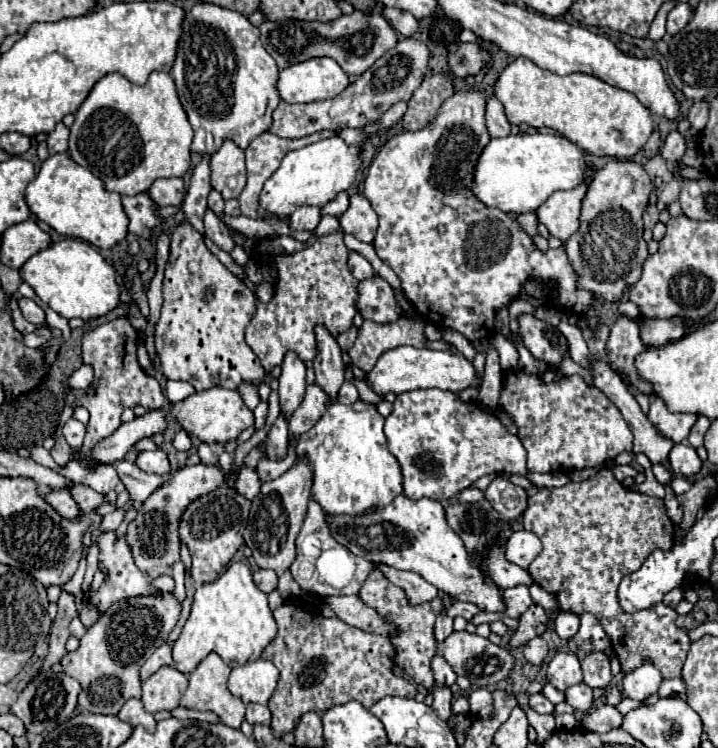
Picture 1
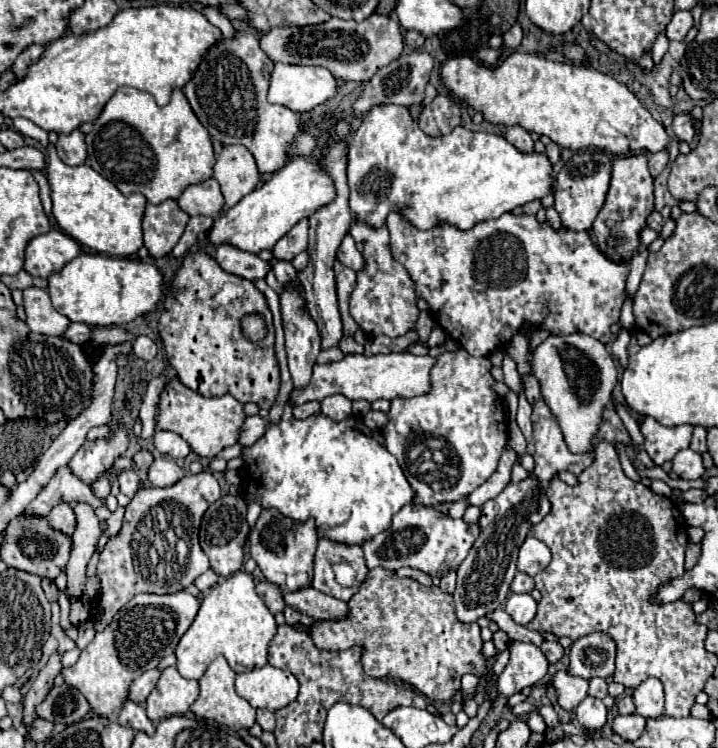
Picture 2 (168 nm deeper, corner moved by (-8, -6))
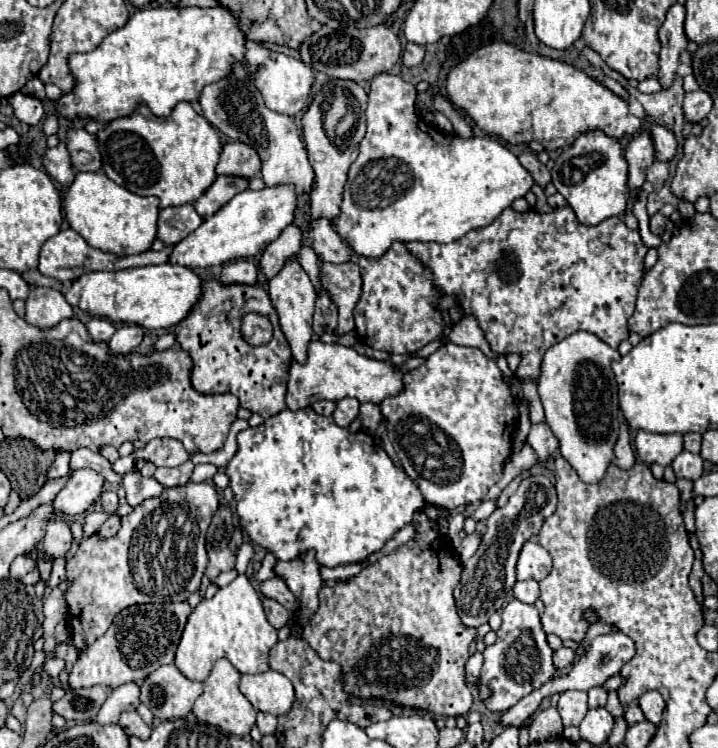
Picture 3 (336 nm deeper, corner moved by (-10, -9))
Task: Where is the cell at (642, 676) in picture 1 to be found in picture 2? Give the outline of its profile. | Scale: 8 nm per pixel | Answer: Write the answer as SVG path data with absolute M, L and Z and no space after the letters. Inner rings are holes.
M650 677L640 687L636 687L632 697L638 715L646 719L656 719L664 713L664 691L662 683L656 677Z

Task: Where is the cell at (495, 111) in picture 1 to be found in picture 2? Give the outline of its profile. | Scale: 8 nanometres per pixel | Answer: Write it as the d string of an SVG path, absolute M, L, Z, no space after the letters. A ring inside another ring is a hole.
M516 125L508 127L504 137L506 137L508 143L512 143L514 147L518 147L518 151L522 151L522 153L534 151L534 141L532 141L530 133L526 129L522 129L522 127L516 127Z

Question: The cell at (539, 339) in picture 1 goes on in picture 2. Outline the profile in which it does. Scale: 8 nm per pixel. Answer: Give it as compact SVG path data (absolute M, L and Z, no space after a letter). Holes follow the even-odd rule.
M550 335L534 351L534 375L540 381L540 393L564 433L572 453L592 451L592 439L602 423L602 411L612 401L612 389L618 383L616 361L604 343L586 335Z

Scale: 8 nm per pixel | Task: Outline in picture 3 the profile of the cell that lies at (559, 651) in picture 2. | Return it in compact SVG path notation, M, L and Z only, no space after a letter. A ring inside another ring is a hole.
M562 646L560 650L554 652L554 666L556 668L568 668L574 662L574 650Z

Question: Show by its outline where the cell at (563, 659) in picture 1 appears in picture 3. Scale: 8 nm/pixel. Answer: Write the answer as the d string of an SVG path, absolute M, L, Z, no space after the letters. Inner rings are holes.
M566 690L560 694L558 712L564 726L578 726L588 712L588 694L582 690Z

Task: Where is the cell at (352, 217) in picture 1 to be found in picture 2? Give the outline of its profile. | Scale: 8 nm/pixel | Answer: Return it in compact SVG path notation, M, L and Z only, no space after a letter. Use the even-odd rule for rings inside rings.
M354 221L350 235L354 237L358 251L364 257L364 269L358 271L358 283L350 299L350 315L354 317L358 327L372 337L388 335L394 339L406 335L406 331L414 331L420 315L416 307L418 297L414 291L414 281L408 275L406 267L402 267L402 263L392 257L388 229L372 229L362 221Z

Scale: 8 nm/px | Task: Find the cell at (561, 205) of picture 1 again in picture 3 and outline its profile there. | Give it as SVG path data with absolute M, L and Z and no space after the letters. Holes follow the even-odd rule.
M582 134L572 146L562 150L552 168L556 190L568 200L578 222L584 226L596 226L606 218L624 214L628 204L626 176L628 166L624 162L620 142L606 134Z

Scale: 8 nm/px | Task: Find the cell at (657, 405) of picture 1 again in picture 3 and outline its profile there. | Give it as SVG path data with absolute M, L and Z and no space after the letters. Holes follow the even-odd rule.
M640 430L636 434L636 452L646 464L656 462L660 466L670 466L672 460L676 458L676 454L680 454L682 450L684 450L682 434L652 434L652 432L644 432L644 430Z

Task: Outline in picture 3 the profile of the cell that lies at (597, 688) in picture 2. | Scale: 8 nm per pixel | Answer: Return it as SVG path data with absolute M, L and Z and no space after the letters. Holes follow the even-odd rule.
M596 686L596 688L592 688L592 690L588 690L588 706L590 708L596 708L596 706L604 706L606 704L606 698L608 698L608 694L606 694L606 690L602 688L602 686Z

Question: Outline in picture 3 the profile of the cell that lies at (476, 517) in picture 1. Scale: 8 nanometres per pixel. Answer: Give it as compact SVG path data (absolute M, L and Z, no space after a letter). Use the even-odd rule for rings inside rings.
M526 580L526 582L516 582L514 586L514 596L520 602L534 602L538 598L538 582L536 580Z

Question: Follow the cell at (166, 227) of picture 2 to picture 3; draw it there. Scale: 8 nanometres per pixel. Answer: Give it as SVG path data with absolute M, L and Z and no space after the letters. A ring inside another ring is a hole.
M182 204L174 208L162 208L158 214L158 234L156 238L164 244L178 244L190 232L202 224L202 218L192 204Z

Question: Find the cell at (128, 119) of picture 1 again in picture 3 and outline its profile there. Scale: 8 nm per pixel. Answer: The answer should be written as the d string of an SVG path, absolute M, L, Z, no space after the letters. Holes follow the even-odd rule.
M178 102L168 118L158 118L150 112L146 104L140 104L130 116L112 120L106 128L96 134L96 138L102 154L102 172L110 180L138 196L158 196L160 208L190 204L216 180L214 168L222 152L220 138L216 130L208 124L208 120L204 120L188 102Z

